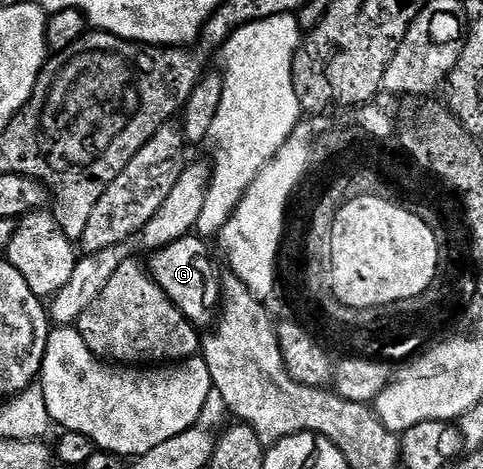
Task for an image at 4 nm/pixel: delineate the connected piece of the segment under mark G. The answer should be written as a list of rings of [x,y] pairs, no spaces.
[[[190,233],[185,238],[162,247],[160,251],[152,252],[150,259],[153,260],[149,267],[147,263],[148,274],[152,275],[159,289],[163,289],[172,304],[199,329],[214,322],[213,309],[207,299],[217,295],[217,275],[213,272],[213,259],[209,256],[209,247],[205,243],[208,242],[204,238]]]

